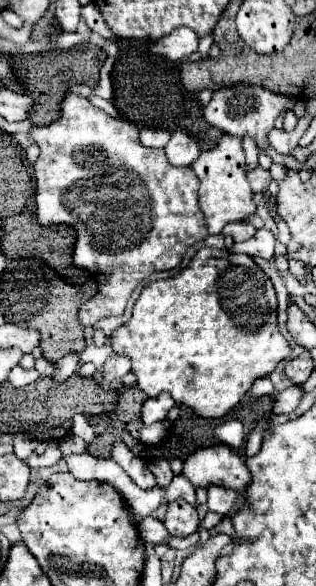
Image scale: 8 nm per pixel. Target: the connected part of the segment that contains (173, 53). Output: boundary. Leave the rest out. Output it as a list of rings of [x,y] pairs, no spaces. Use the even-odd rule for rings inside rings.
[[[178,27],[170,35],[154,41],[150,45],[150,51],[154,55],[162,55],[162,57],[166,57],[170,61],[188,59],[192,53],[196,53],[196,49],[198,49],[198,37],[188,27]]]

